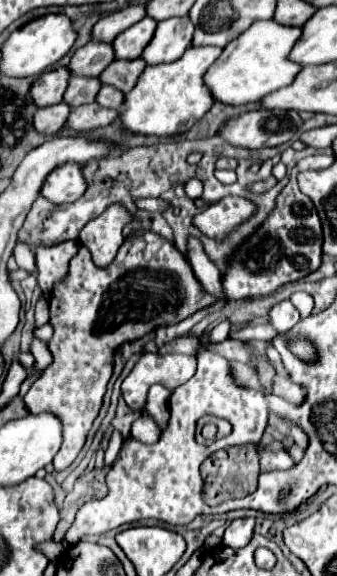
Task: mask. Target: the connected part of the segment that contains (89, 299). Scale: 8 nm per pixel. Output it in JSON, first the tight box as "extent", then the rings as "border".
{"extent":[25,231,217,471],"border":[[[153,231],[131,233],[117,255],[107,269],[99,269],[93,267],[89,249],[81,247],[69,263],[67,277],[57,281],[51,291],[49,311],[55,333],[49,349],[53,363],[27,391],[25,403],[31,413],[53,411],[63,419],[63,445],[53,459],[55,471],[67,469],[85,445],[87,433],[103,405],[115,349],[125,341],[141,339],[163,325],[175,325],[195,311],[217,303],[199,285],[181,251]]]}

